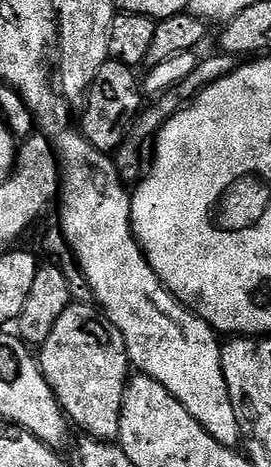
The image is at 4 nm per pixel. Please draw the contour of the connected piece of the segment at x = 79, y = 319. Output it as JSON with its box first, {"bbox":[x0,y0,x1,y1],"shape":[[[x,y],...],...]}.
{"bbox":[37,302,133,440],"shape":[[[72,302],[65,313],[61,313],[57,325],[53,325],[53,333],[49,333],[40,351],[43,352],[37,355],[39,368],[68,420],[87,431],[83,433],[90,438],[118,440],[123,399],[133,368],[127,357],[125,337],[102,310],[90,302]]]}

